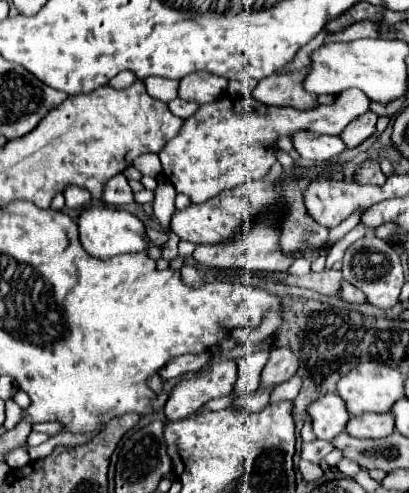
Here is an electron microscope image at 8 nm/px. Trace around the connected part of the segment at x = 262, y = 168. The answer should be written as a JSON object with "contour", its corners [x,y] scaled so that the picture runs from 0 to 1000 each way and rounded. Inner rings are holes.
{"contour":[[[846,181],[826,189],[812,213],[782,213],[763,225],[719,217],[641,213],[621,197],[587,193],[577,201],[543,197],[523,209],[494,213],[455,241],[445,270],[386,310],[406,363],[435,391],[450,391],[469,412],[509,408],[553,383],[641,363],[675,331],[675,286],[689,274],[714,278],[724,266],[768,266],[792,274],[831,274],[841,258],[875,233],[905,225],[905,201],[880,181]]]}

